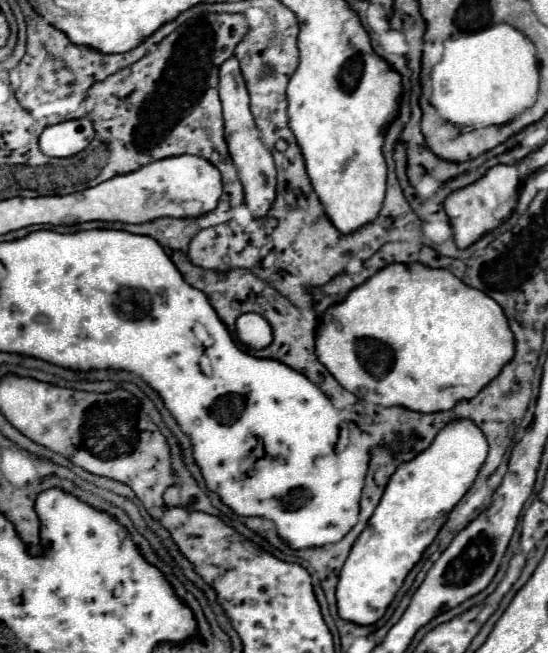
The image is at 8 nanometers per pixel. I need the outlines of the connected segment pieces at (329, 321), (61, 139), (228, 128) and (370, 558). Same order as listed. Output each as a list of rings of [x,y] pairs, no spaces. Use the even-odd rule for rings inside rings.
[[[392,263],[390,267],[384,267],[382,271],[378,271],[378,275],[370,277],[364,285],[350,291],[346,301],[342,301],[342,303],[330,307],[330,311],[326,311],[326,315],[322,317],[322,323],[318,327],[318,335],[316,335],[316,355],[318,355],[320,363],[334,375],[334,379],[340,385],[346,391],[354,393],[362,401],[382,405],[382,407],[400,405],[400,407],[420,411],[420,413],[438,413],[438,411],[450,411],[458,401],[474,399],[482,391],[482,387],[486,387],[494,377],[498,377],[502,367],[506,363],[510,363],[514,357],[514,335],[508,327],[508,319],[506,319],[502,307],[492,297],[488,297],[484,291],[464,285],[458,277],[454,277],[446,269],[430,269],[422,263],[410,263],[410,265]]]
[[[72,119],[46,127],[40,135],[40,151],[48,157],[72,157],[84,151],[92,139],[92,123],[88,119]]]
[[[230,57],[228,61],[222,63],[218,91],[220,91],[222,111],[224,111],[224,139],[228,143],[230,157],[238,169],[240,183],[244,187],[244,203],[250,209],[254,219],[262,219],[262,217],[266,217],[266,213],[270,211],[270,207],[276,199],[276,167],[274,167],[274,159],[272,159],[270,151],[260,141],[258,129],[254,125],[254,117],[252,117],[250,105],[248,105],[246,83],[242,79],[236,57]]]
[[[450,423],[450,427],[444,427],[438,433],[430,451],[422,451],[414,463],[398,467],[342,567],[336,599],[338,615],[344,621],[372,625],[384,617],[406,575],[420,561],[424,549],[434,541],[436,533],[444,525],[444,521],[432,519],[438,519],[454,509],[474,483],[486,455],[486,437],[478,431],[478,427],[474,427],[474,423]]]

